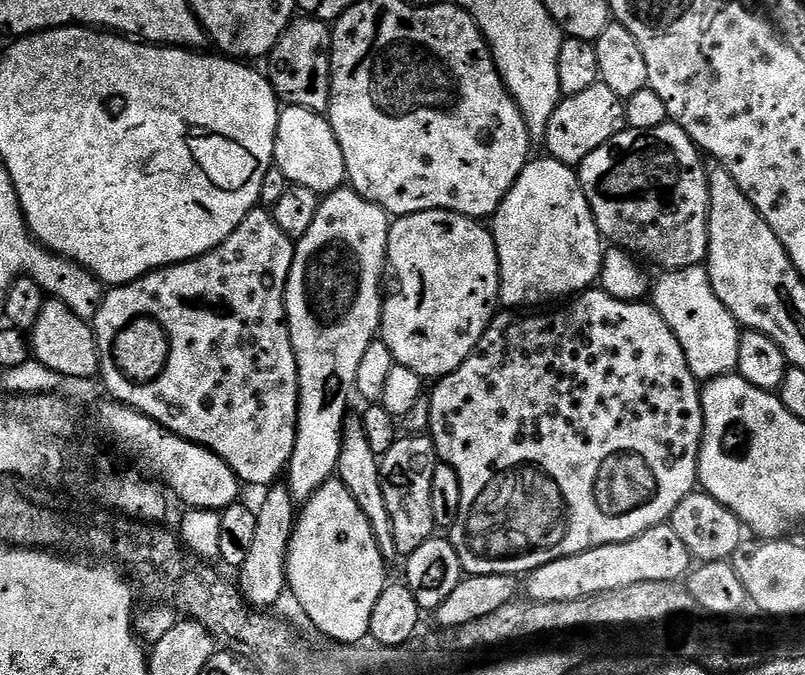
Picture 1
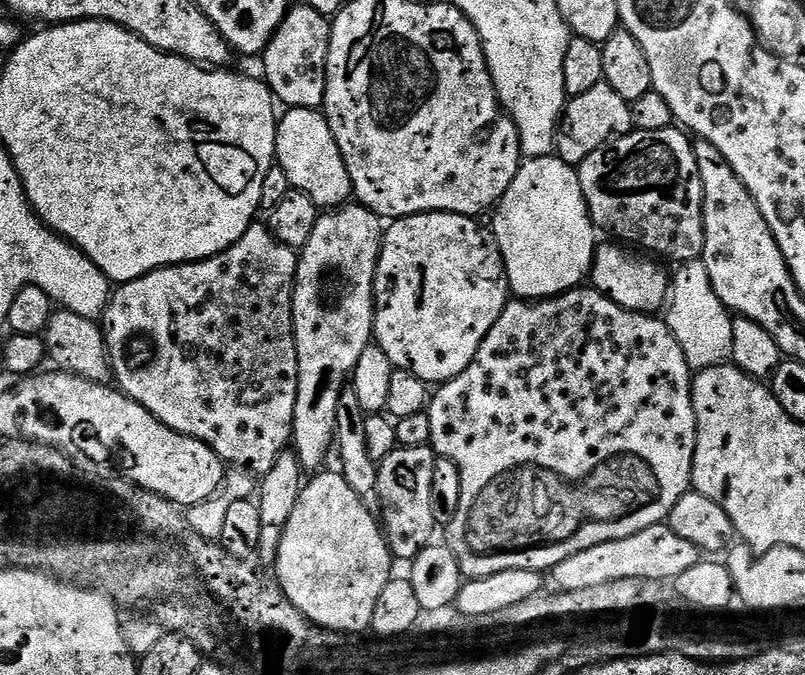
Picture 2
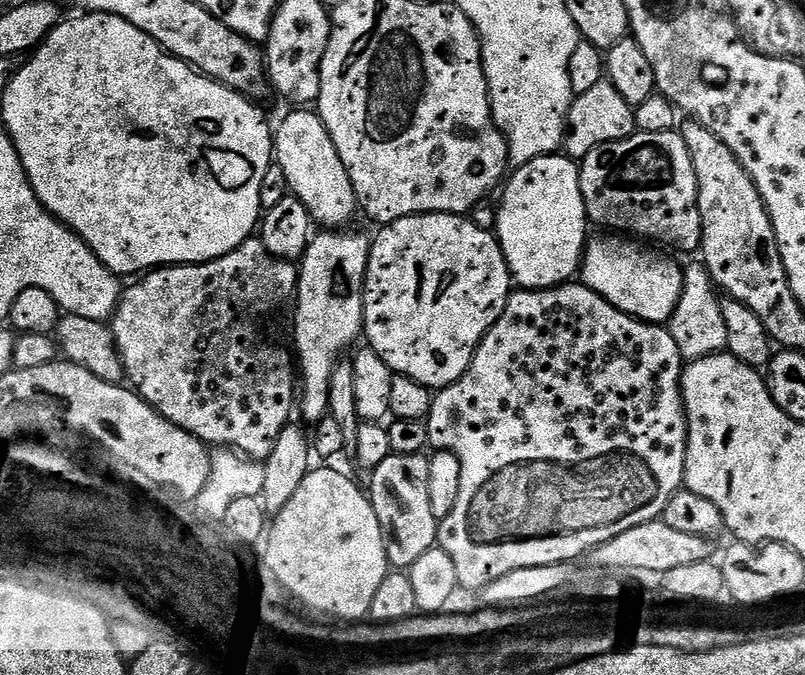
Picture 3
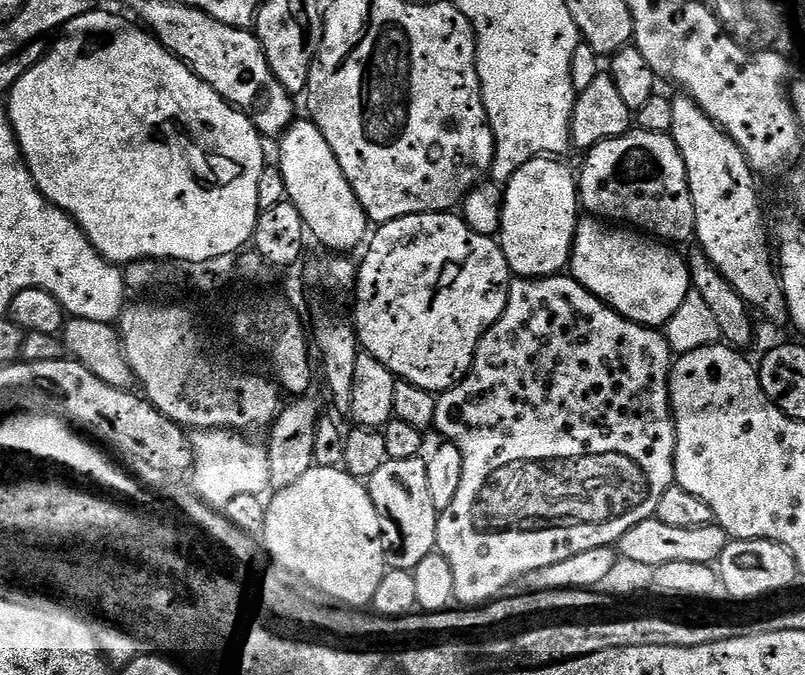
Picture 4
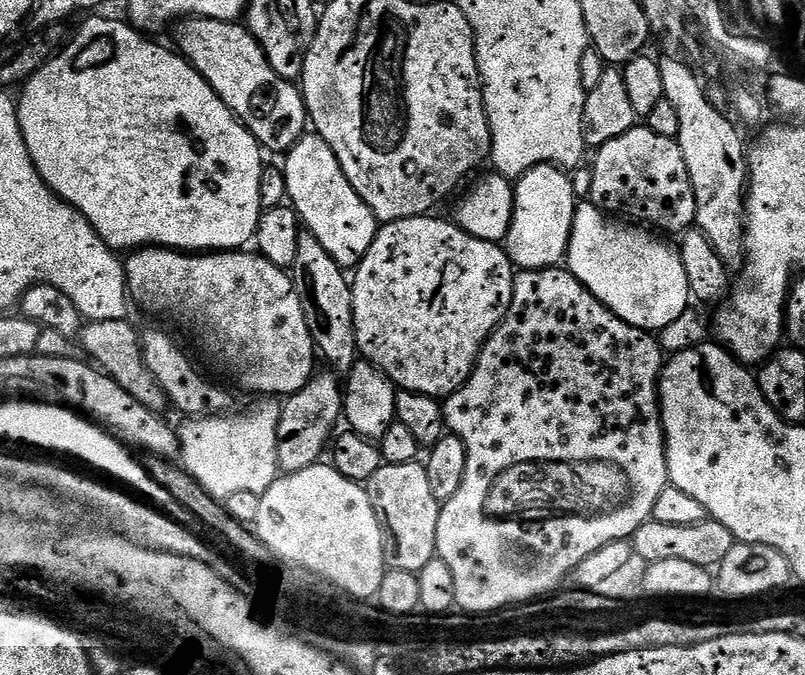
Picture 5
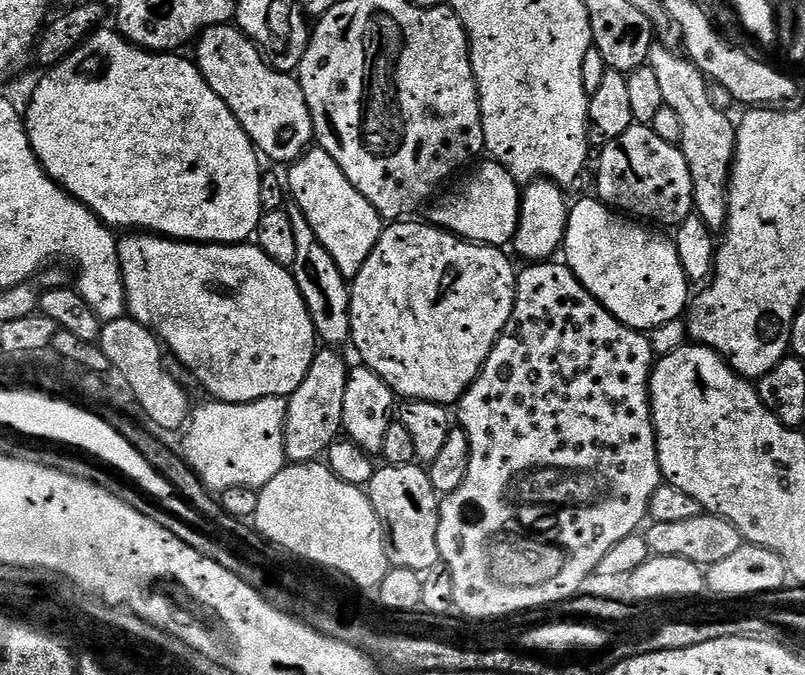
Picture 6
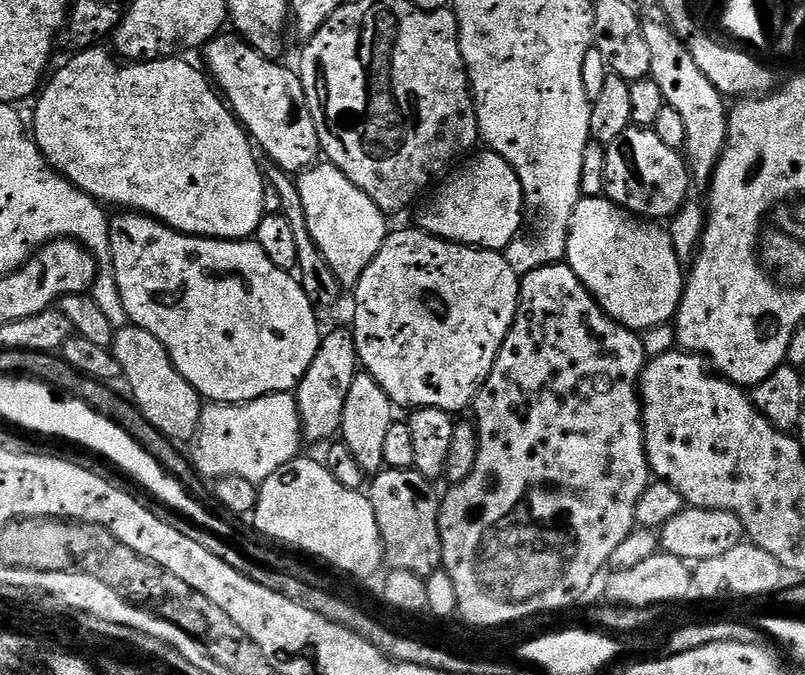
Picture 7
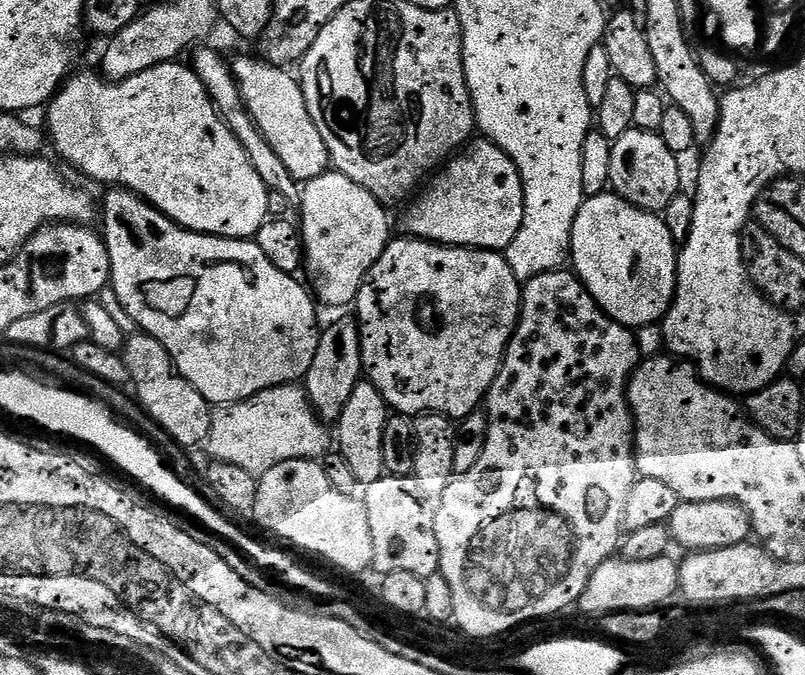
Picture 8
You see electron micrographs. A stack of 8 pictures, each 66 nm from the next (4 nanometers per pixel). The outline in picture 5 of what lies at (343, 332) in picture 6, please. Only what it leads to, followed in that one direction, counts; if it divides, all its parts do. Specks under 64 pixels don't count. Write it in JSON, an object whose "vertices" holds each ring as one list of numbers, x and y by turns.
{"vertices":[[307,230,301,231,298,240,298,258,294,258,290,269,296,293,304,302,306,322,310,326,310,334,315,342,319,355,329,369,340,374,351,372,358,359,356,347,356,331,354,330,354,302,352,301,352,285,345,269,340,267,330,254]]}

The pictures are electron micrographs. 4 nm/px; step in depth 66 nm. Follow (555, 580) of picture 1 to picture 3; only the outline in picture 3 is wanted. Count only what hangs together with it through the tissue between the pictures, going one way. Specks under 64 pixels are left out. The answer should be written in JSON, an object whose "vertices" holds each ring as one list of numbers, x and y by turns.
{"vertices":[[663,518,651,520,642,526,634,526,634,530,626,530,626,534,618,534,618,538,610,538,610,542,600,544,592,549,590,559,600,570,654,570,661,574,670,570,678,570,678,566,694,566,694,562,712,560,712,540,698,538,698,534,686,534,666,526]]}

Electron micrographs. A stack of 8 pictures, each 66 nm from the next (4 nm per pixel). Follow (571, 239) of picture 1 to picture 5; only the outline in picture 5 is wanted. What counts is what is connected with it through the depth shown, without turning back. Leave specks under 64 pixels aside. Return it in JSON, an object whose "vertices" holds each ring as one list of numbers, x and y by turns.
{"vertices":[[539,164,515,181,514,214,508,231,506,251,517,269,533,272,539,268,554,268,567,257,568,243,572,237,572,223,578,203,576,188,568,176,571,175,565,169,557,168,555,164]]}

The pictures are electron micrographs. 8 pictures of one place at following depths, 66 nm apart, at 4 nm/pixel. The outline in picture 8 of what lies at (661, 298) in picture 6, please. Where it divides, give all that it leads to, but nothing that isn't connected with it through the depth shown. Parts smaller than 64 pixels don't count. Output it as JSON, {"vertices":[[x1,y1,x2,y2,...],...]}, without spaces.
{"vertices":[[589,195,578,210,572,227,571,267,597,305,624,327,635,330,663,321,668,314,668,307,676,297,678,242,673,239,670,230,666,230,663,215,635,208,621,196,607,195]]}

